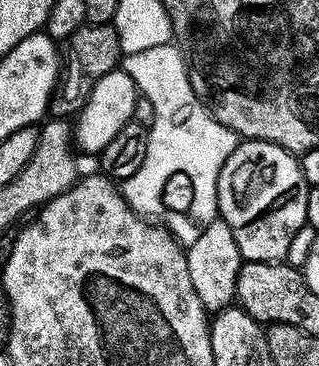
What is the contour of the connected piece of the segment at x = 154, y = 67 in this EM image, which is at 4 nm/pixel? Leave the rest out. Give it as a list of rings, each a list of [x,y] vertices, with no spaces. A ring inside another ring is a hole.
[[[170,44],[124,59],[125,74],[135,80],[138,91],[155,108],[155,124],[149,131],[147,160],[143,160],[143,168],[135,176],[124,179],[123,193],[136,214],[168,230],[182,247],[190,248],[199,238],[197,230],[193,230],[193,218],[189,218],[189,206],[193,206],[193,214],[201,214],[209,206],[213,178],[219,180],[227,160],[238,148],[239,136],[218,118],[209,122],[213,111],[201,103],[189,79],[189,66],[180,52],[176,45]]]

